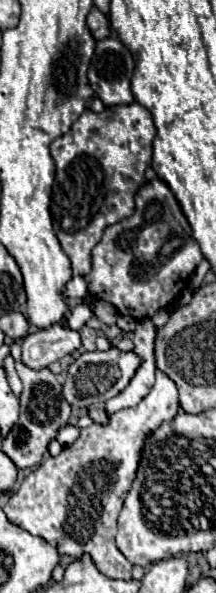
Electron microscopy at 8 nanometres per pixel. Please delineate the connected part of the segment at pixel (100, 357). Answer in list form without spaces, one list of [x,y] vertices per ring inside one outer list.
[[[111,346],[105,352],[83,352],[67,370],[67,380],[63,384],[63,396],[73,406],[73,410],[87,410],[95,402],[105,402],[113,396],[117,396],[133,378],[133,374],[141,366],[141,356],[137,356],[133,350],[123,352],[115,346]]]

